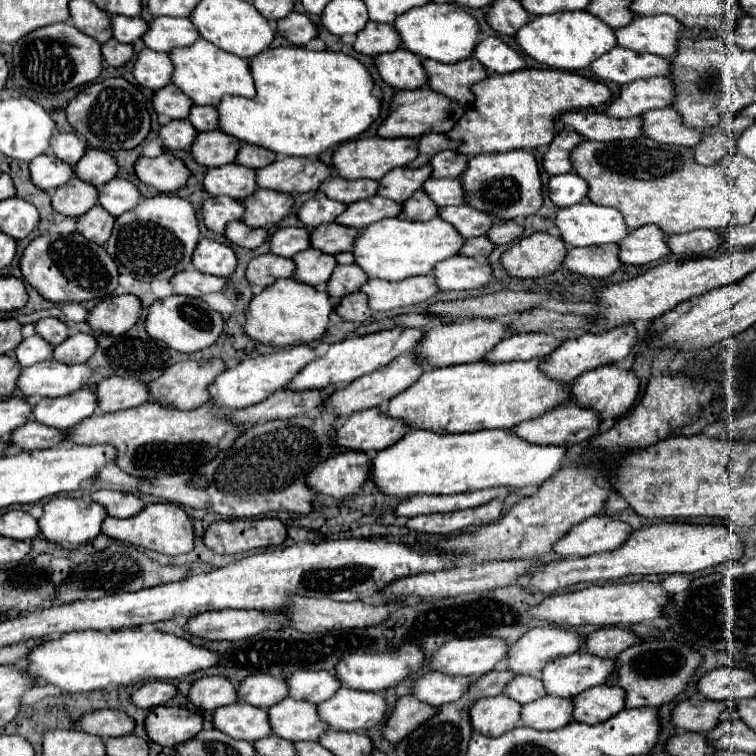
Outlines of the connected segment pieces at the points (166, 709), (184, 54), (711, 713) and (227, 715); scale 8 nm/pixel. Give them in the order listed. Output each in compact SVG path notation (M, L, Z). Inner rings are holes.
M158 706L146 718L148 738L160 746L176 746L194 738L204 724L200 710L186 706Z
M198 40L196 44L192 44L190 48L180 48L180 50L172 50L172 60L174 60L174 76L172 82L184 92L188 94L194 104L212 104L218 106L222 96L243 96L252 99L256 96L256 88L254 88L254 80L250 74L250 64L230 52L220 50L218 46L214 46L208 40Z
M684 700L676 706L672 720L676 728L684 728L688 732L710 732L720 722L722 714L732 714L736 710L734 700Z
M246 702L218 708L212 716L212 724L224 734L238 740L248 740L248 742L256 742L272 734L266 708L250 706Z

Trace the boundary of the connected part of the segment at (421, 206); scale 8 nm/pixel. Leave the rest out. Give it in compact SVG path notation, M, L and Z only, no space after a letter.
M418 190L408 202L404 202L404 210L400 212L398 218L404 220L430 220L438 216L438 206L432 202L432 198L424 192Z

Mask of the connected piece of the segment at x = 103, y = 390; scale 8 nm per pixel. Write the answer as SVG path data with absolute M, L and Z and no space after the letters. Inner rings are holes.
M106 378L96 386L96 400L102 412L118 412L148 402L148 388L132 378Z

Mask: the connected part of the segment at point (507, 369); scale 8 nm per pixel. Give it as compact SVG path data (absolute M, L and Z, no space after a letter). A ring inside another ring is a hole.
M538 358L536 360L528 360L528 362L500 362L500 364L488 364L488 362L470 362L470 364L454 364L454 366L446 366L446 368L434 368L434 370L426 370L422 372L422 376L410 384L406 390L402 390L400 394L396 394L390 402L388 402L388 408L386 408L386 414L390 418L396 418L396 420L404 420L406 426L410 430L418 428L418 430L430 430L430 432L436 432L436 434L458 434L458 432L478 432L478 430L484 430L484 428L512 428L528 418L534 418L534 416L540 416L540 412L544 410L550 410L550 408L556 408L560 406L562 402L568 402L568 392L564 386L560 386L560 382L548 382L548 378L544 378L544 374L540 374L540 370L536 370L538 366Z

